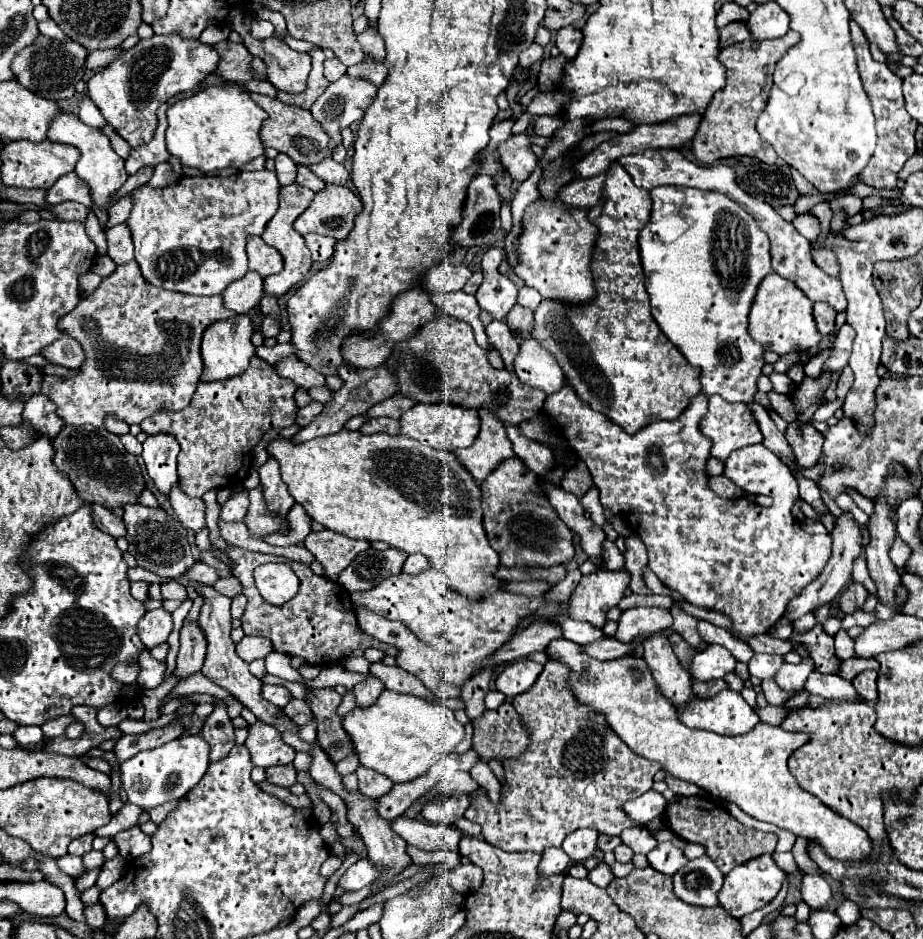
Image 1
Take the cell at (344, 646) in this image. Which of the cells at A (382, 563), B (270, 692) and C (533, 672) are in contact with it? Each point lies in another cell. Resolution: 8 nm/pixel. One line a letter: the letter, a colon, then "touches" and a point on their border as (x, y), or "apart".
A: touches (343, 587)
B: apart
C: apart

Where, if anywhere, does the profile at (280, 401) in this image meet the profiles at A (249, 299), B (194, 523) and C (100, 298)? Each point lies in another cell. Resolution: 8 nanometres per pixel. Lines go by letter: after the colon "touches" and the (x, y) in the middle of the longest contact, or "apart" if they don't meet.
A: apart
B: touches (186, 491)
C: touches (169, 408)

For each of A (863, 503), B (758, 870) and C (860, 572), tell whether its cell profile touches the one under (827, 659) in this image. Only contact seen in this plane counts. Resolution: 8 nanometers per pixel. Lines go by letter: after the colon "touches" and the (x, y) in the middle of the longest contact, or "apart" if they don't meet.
A: apart
B: apart
C: apart

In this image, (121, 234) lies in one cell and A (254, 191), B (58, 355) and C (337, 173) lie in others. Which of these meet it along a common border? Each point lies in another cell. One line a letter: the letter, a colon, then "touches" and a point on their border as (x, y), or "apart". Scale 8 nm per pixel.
A: touches (131, 239)
B: apart
C: apart

